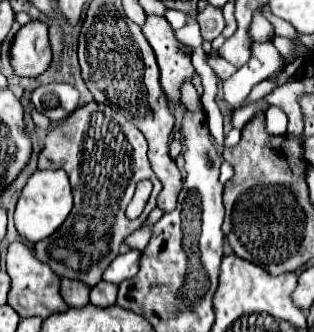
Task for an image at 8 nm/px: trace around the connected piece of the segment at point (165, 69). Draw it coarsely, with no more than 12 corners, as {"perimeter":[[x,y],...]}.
{"perimeter":[[146,16],[142,34],[156,52],[168,100],[192,78],[192,62],[164,16]]}

